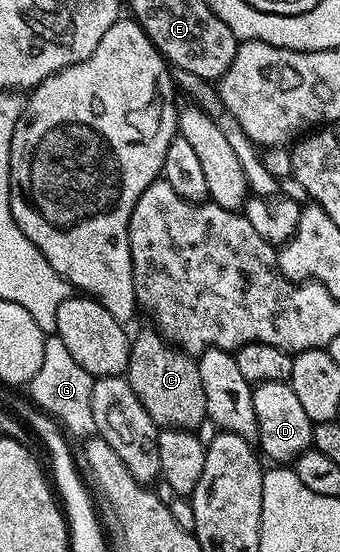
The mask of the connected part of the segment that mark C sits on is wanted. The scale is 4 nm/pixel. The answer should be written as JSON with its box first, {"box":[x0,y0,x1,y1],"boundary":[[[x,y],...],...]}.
{"box":[128,327,208,429],"boundary":[[[147,327],[137,336],[133,335],[128,345],[128,385],[134,390],[138,402],[146,406],[146,414],[150,414],[161,429],[199,429],[199,424],[208,420],[208,411],[197,361],[161,336],[155,327]]]}

